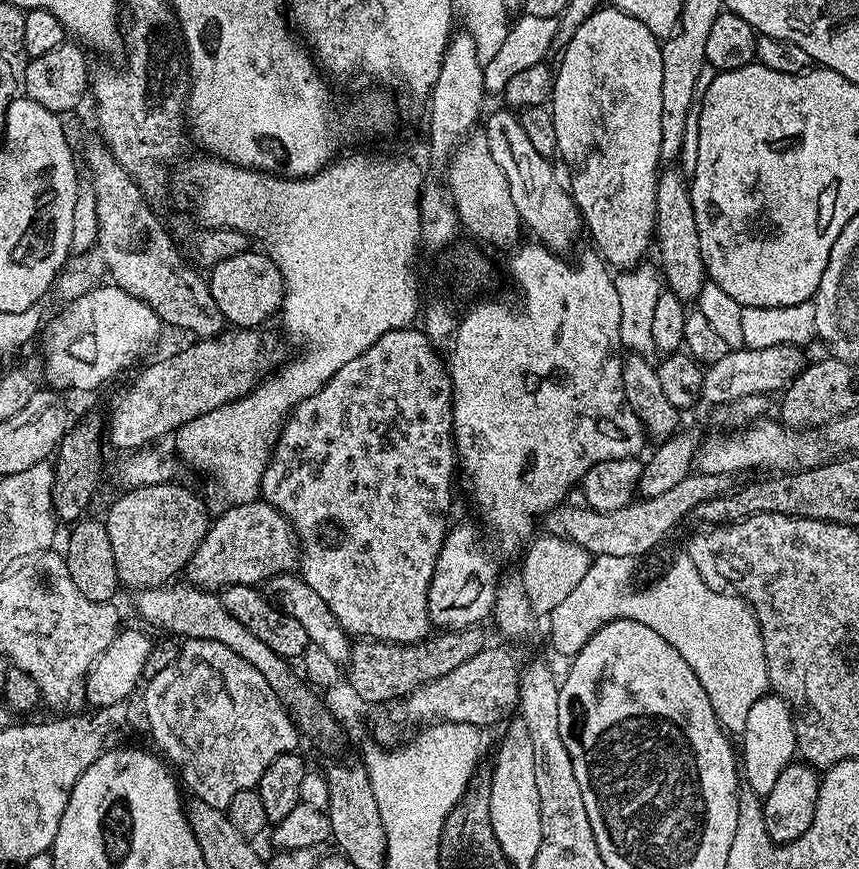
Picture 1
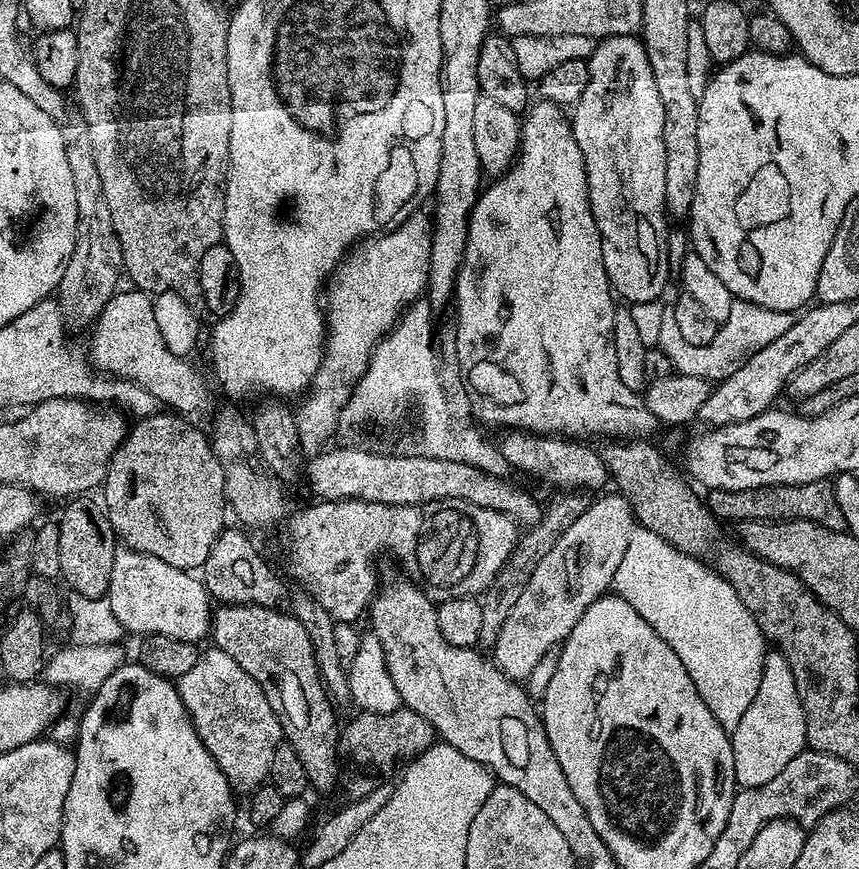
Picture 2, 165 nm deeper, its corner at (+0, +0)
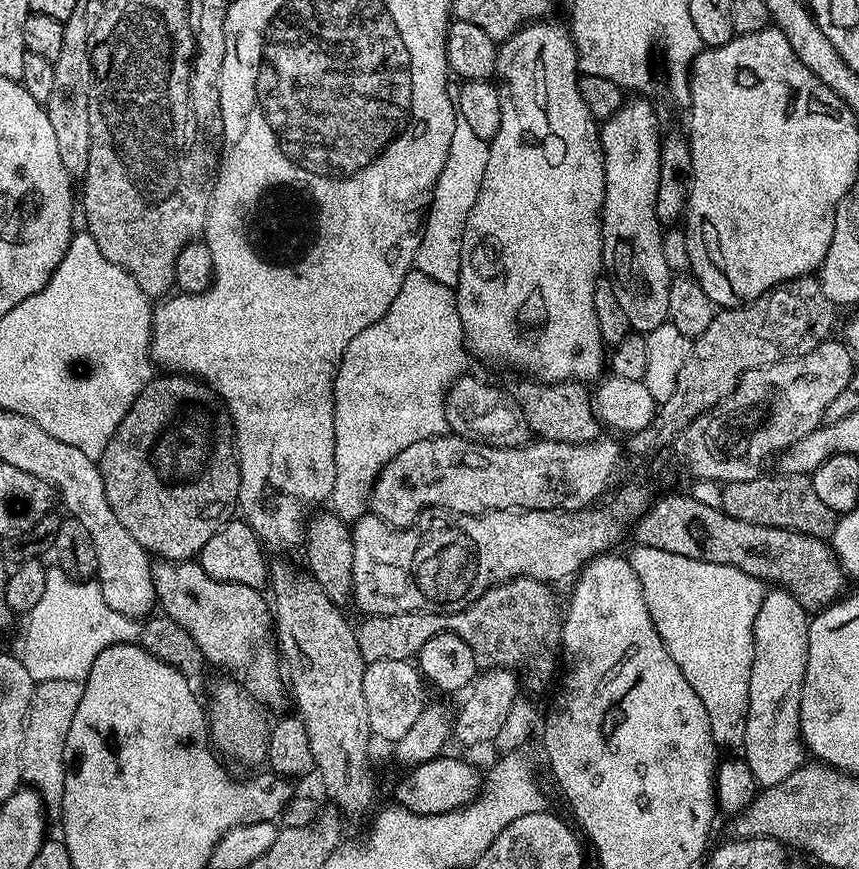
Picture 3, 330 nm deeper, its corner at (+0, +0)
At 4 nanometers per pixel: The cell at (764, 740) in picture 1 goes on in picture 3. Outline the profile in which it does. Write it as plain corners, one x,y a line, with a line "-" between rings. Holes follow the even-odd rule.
779,586
765,591
764,601
754,619
754,662
750,666
750,702
744,723
746,734
742,758
750,766
750,774
761,789
786,782
786,778
790,778
790,774
794,774
794,770
798,770
806,760
804,741
800,739
800,699
808,657
809,619
809,612
800,605
798,598

